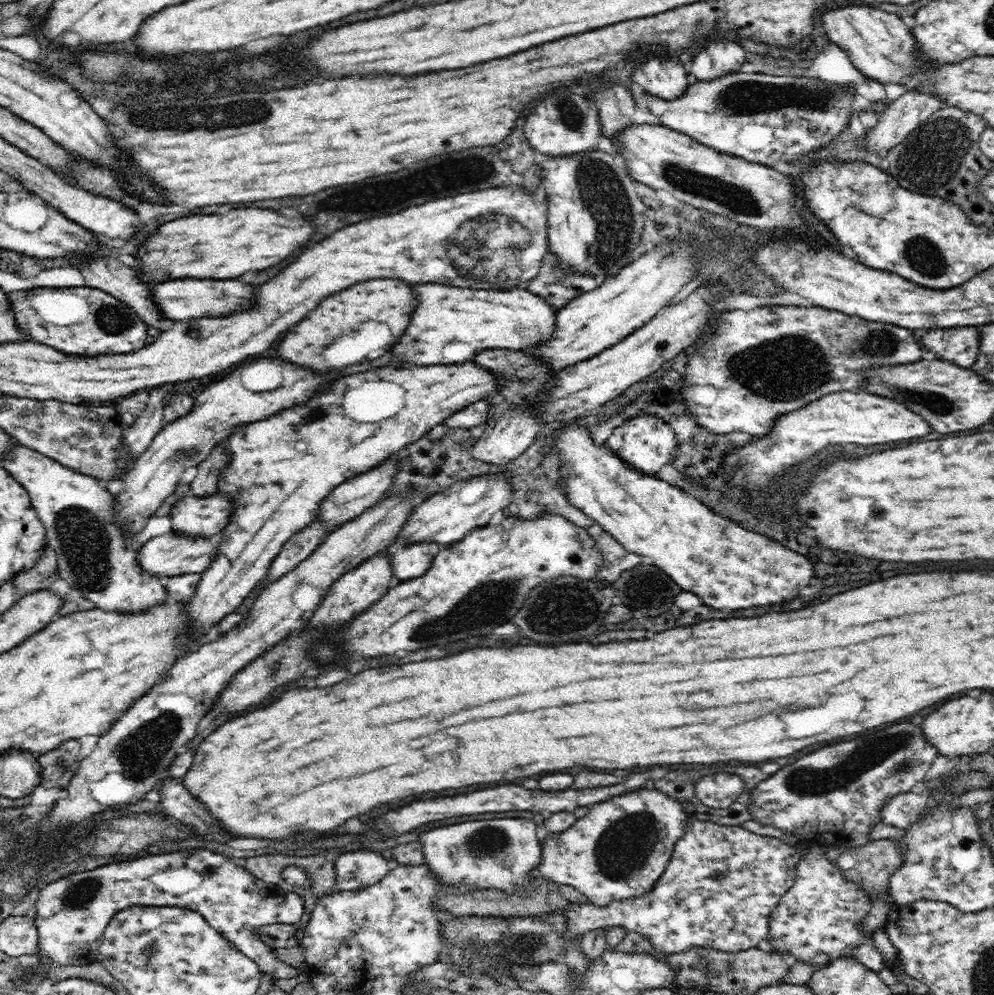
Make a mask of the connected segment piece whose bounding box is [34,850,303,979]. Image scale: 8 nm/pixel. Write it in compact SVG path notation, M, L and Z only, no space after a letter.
M180 850L172 854L158 854L158 856L144 856L130 862L114 862L108 866L100 866L94 870L70 874L68 878L56 880L40 892L35 902L35 922L38 928L38 951L41 958L51 960L52 964L59 966L84 966L97 961L99 948L103 939L104 930L108 927L110 919L130 906L179 906L199 912L209 923L211 928L220 931L238 950L249 956L260 967L260 970L273 974L276 979L294 978L300 970L282 962L276 957L276 950L270 949L259 938L258 930L265 925L284 926L300 921L303 913L303 898L282 889L280 885L269 883L254 877L242 865L230 862L222 854L214 854L212 850Z

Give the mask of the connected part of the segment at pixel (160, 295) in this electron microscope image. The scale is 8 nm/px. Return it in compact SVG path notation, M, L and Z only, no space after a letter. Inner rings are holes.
M170 280L156 284L152 290L152 300L160 314L168 320L188 320L204 316L228 316L234 310L248 310L254 304L254 286L240 280Z

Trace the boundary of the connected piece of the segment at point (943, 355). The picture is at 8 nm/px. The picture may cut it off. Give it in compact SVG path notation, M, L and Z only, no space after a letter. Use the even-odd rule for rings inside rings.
M966 326L960 330L930 330L922 336L922 344L940 360L950 360L958 366L970 368L978 356L978 330Z

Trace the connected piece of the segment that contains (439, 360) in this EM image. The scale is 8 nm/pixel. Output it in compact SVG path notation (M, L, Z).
M418 284L414 288L414 294L418 298L418 306L412 312L412 322L408 324L408 330L392 350L394 358L391 364L394 366L460 364L472 360L474 354L490 348L510 348L526 352L528 348L536 348L546 342L556 328L558 310L527 289L514 288L494 292L444 284Z

